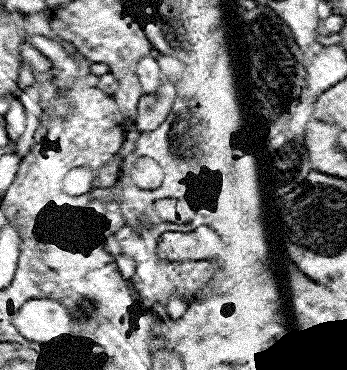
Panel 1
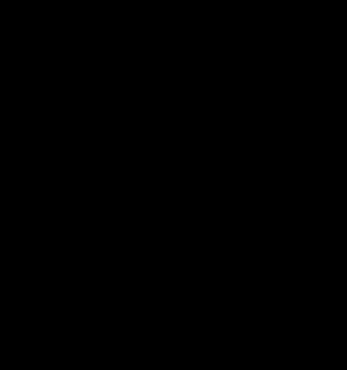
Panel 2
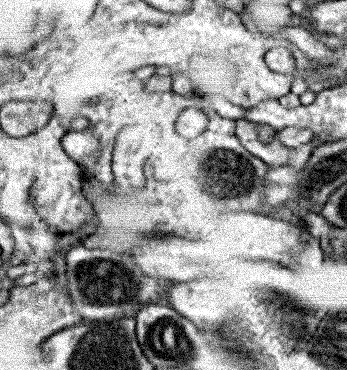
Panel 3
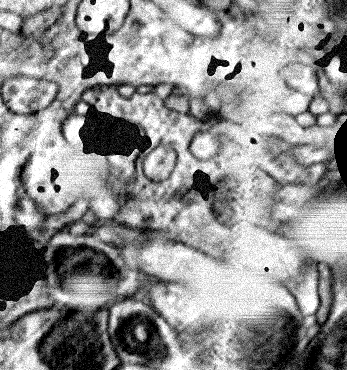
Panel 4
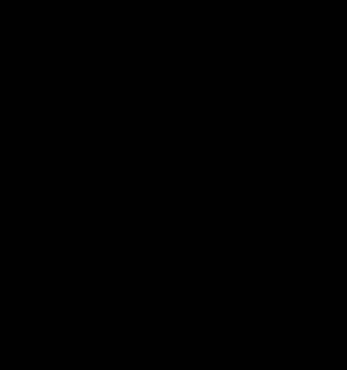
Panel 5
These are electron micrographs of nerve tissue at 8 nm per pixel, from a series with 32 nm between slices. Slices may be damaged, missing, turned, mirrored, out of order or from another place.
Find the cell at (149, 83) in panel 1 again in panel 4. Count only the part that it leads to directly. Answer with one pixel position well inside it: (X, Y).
(306, 155)

